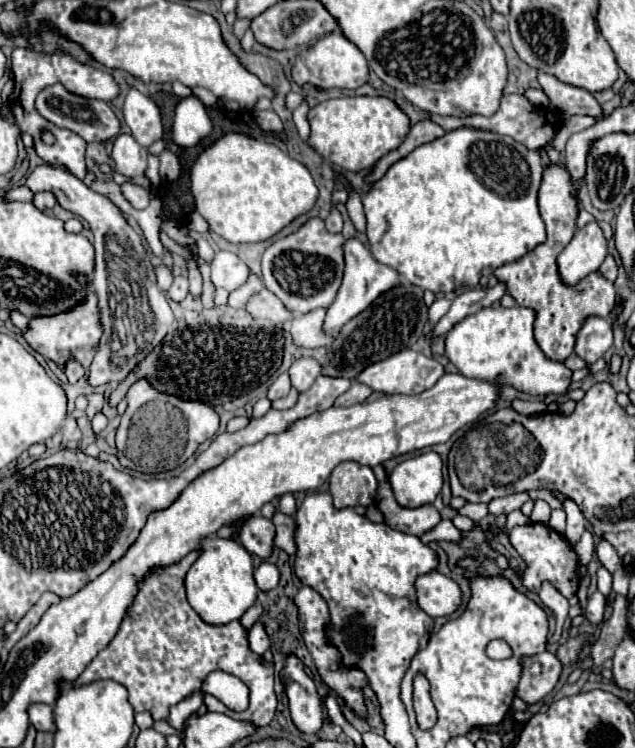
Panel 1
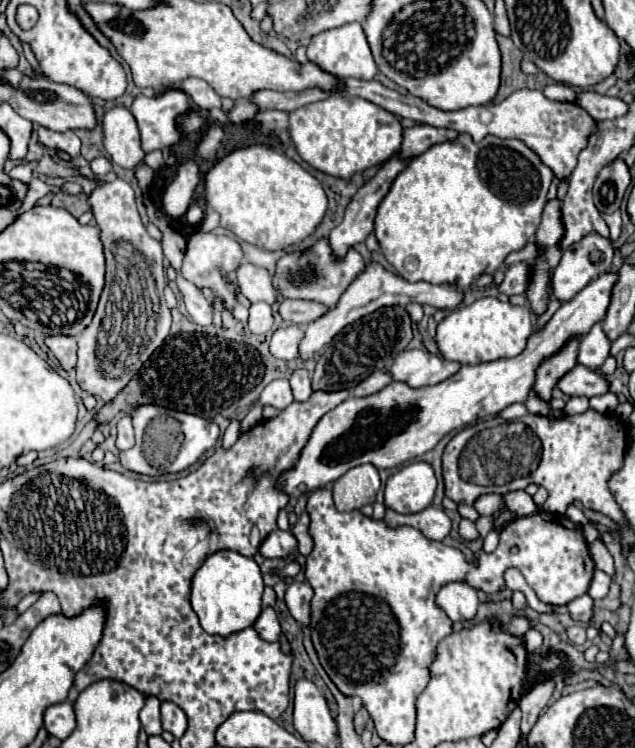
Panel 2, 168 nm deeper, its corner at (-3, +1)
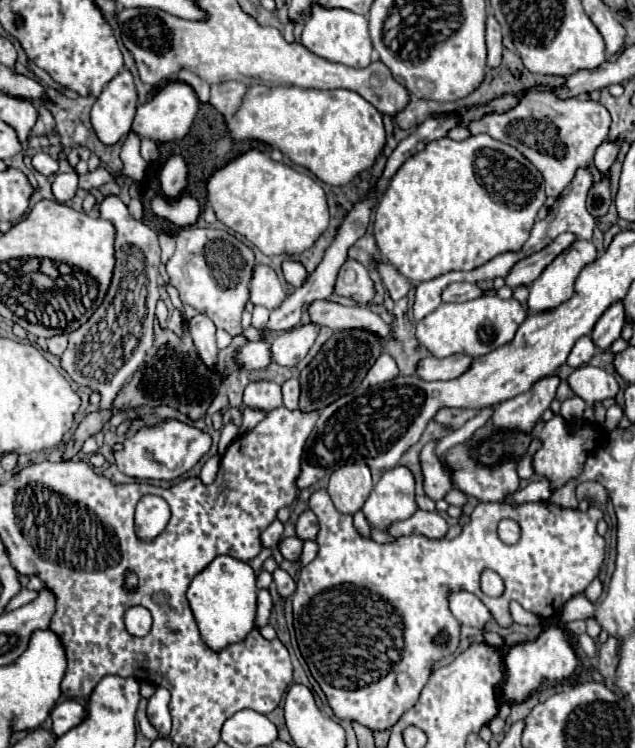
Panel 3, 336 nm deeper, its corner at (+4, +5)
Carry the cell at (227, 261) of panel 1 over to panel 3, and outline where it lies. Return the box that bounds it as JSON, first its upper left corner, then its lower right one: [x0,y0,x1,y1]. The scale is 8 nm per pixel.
[249,264,287,310]

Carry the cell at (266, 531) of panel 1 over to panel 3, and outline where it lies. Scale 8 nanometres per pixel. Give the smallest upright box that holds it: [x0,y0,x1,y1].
[279,536,303,560]

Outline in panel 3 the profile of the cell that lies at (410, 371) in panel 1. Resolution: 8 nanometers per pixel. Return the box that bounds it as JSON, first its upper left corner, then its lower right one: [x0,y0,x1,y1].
[415,354,471,380]

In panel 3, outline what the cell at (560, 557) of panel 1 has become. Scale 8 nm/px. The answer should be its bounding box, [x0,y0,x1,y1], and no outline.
[293,488,605,732]

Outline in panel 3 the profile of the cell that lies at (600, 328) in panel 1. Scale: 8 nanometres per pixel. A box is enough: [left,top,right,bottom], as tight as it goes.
[567,336,597,368]

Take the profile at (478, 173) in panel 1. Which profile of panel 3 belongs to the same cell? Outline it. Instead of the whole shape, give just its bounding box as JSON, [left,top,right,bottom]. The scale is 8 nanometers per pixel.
[373,134,543,282]

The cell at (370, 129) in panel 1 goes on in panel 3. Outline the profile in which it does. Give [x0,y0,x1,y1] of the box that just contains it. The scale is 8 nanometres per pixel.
[227,86,385,186]

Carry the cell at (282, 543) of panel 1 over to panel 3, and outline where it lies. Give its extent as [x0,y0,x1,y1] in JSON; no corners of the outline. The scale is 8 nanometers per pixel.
[295,510,319,540]

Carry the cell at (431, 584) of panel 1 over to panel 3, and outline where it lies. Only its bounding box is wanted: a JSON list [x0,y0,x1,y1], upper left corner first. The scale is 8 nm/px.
[447,590,491,628]

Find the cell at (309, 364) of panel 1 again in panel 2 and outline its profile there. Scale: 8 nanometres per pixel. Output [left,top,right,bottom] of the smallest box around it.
[290,370,312,402]

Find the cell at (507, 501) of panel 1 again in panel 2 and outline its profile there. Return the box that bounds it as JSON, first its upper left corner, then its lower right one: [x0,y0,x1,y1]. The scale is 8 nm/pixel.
[474,494,504,516]

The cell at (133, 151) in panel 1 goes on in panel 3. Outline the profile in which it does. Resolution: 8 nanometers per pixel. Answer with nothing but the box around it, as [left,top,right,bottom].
[91,70,137,146]

